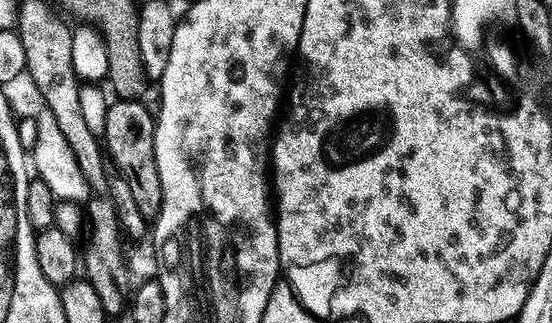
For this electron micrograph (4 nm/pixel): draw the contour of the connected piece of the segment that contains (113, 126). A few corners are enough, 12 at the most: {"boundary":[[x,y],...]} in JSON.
{"boundary":[[134,98],[107,107],[102,139],[146,220],[163,202],[155,120]]}

